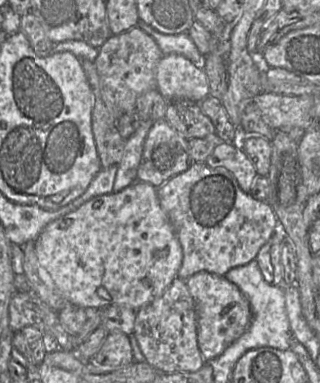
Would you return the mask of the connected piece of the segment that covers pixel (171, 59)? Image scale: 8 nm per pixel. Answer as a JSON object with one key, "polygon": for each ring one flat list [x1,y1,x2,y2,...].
{"polygon":[[176,53,163,55,157,63,155,89,167,100,200,102,210,97,205,71]]}

